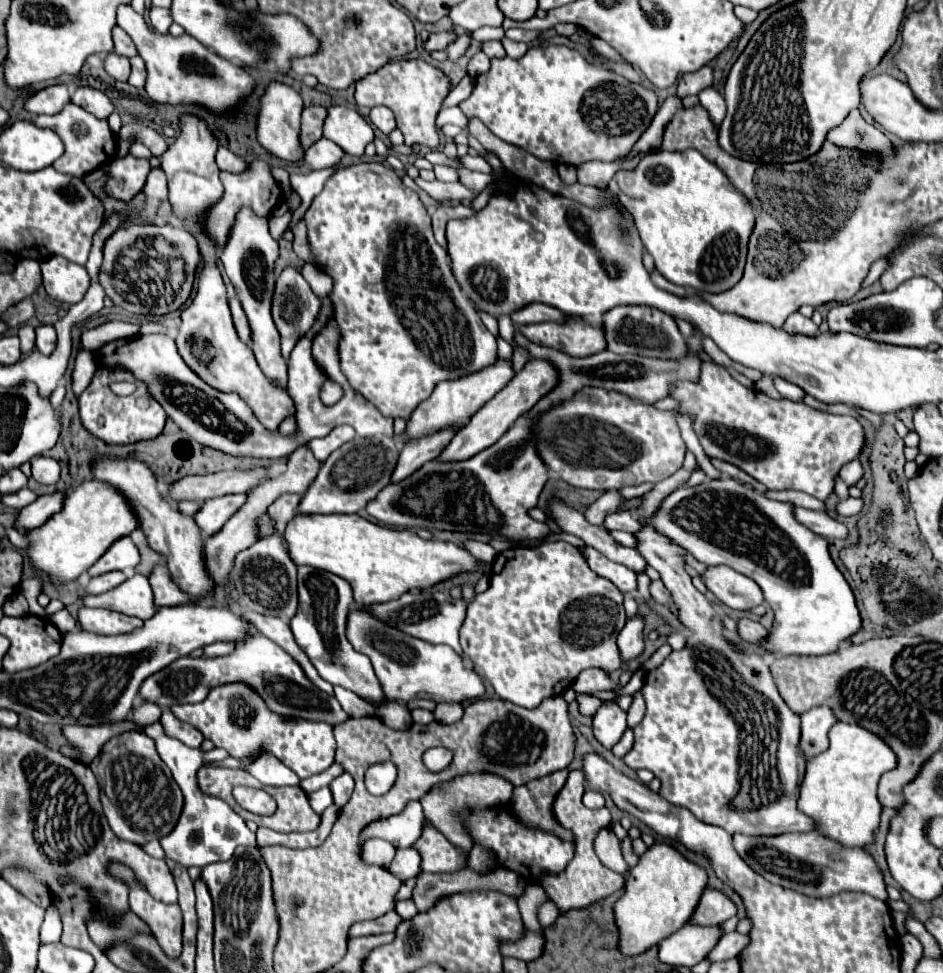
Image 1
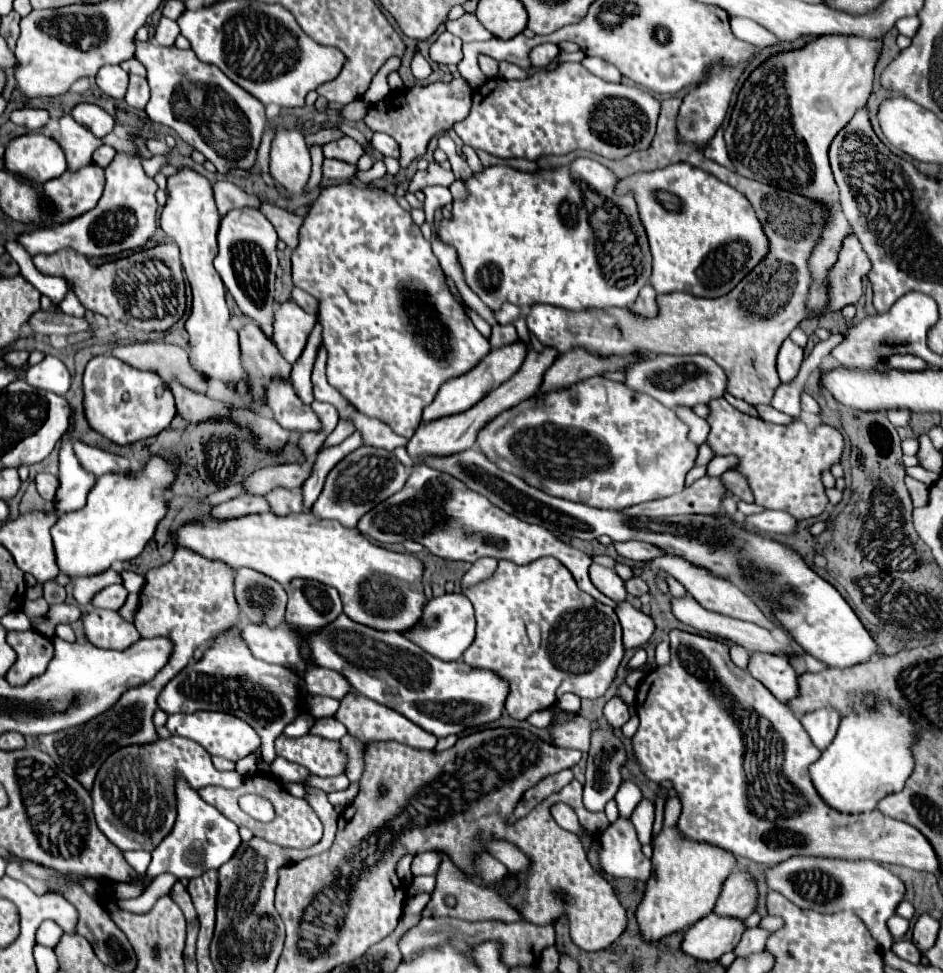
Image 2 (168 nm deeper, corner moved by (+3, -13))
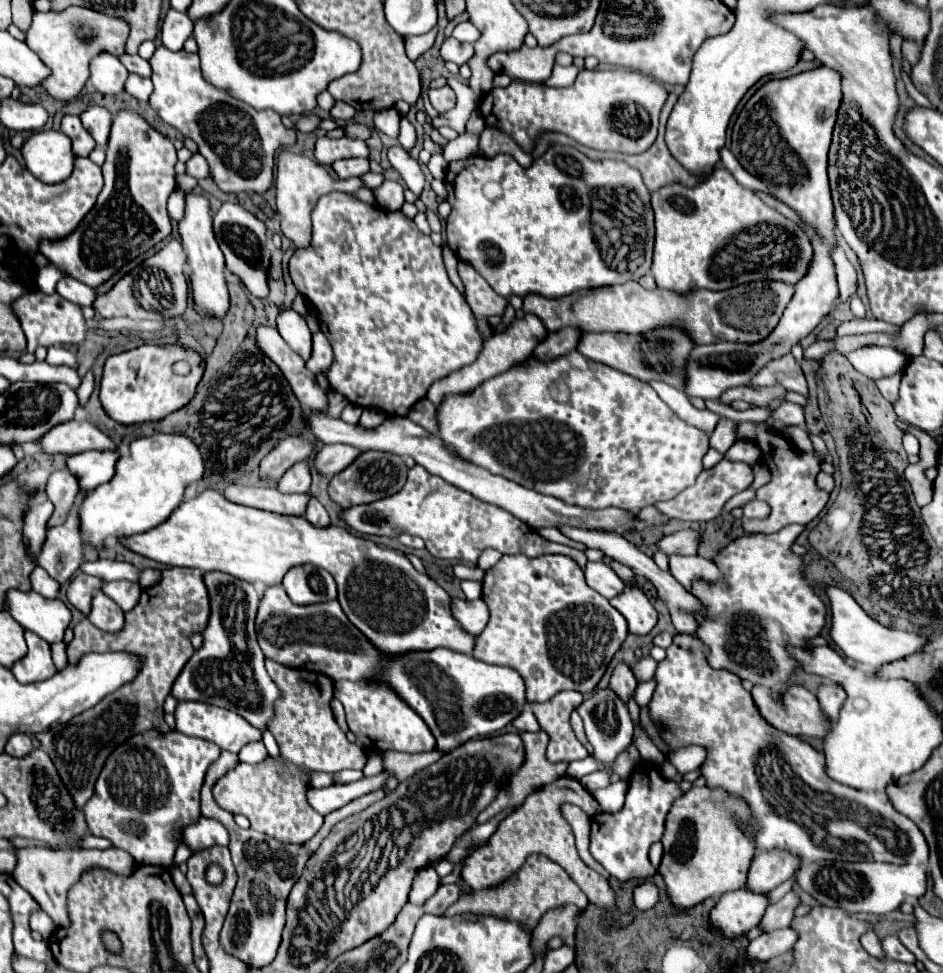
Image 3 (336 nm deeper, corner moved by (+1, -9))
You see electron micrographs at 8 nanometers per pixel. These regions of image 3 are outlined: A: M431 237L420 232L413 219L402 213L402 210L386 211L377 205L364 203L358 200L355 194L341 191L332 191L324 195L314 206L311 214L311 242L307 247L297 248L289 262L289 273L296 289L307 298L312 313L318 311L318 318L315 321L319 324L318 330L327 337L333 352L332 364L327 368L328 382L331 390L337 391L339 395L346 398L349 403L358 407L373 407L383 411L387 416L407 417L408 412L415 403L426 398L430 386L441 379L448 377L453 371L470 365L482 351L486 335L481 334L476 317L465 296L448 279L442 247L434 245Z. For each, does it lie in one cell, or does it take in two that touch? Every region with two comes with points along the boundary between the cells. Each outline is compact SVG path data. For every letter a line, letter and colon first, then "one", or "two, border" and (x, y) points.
A: one

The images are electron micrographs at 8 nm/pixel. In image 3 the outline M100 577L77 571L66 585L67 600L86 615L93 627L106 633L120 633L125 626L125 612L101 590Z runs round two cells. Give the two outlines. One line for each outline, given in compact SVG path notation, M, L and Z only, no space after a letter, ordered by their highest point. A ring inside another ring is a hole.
M77 571L71 582L66 585L67 600L86 615L91 610L91 599L98 590L101 590L102 584L100 577Z
M98 590L91 599L91 610L86 614L93 627L106 633L120 633L125 626L125 612L112 602L102 590Z

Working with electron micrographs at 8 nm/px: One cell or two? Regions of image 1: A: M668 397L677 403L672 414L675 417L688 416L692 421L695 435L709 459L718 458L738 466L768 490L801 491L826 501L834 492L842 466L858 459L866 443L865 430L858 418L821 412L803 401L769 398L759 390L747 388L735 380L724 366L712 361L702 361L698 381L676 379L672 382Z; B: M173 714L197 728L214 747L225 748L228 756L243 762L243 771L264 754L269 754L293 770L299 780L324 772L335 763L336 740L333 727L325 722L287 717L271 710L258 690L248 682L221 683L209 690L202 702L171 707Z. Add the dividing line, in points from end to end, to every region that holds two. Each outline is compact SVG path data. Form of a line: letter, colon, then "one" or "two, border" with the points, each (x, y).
A: one
B: one

